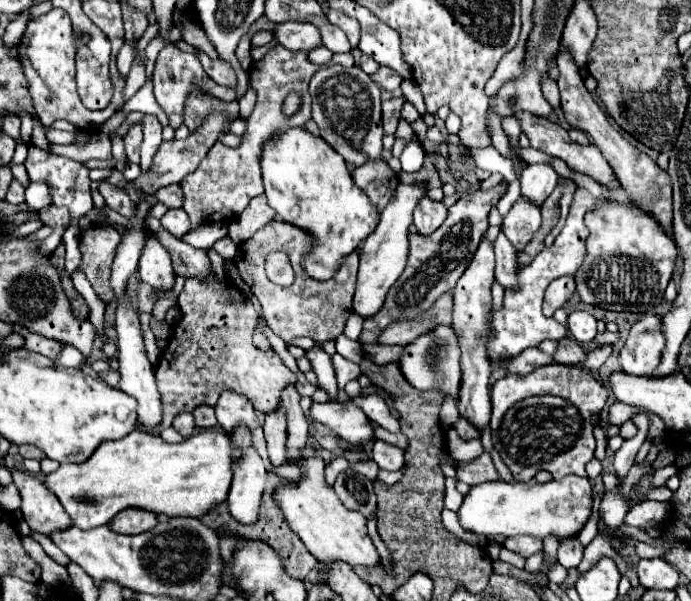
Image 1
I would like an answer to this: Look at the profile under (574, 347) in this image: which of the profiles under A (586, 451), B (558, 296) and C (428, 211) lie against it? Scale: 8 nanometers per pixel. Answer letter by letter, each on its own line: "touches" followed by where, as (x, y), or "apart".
A: touches (566, 364)
B: apart
C: apart

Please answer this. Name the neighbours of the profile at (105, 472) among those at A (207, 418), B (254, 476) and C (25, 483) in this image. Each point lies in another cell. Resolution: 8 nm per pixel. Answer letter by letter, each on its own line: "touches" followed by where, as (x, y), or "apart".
A: touches (204, 429)
B: touches (231, 463)
C: touches (58, 499)

